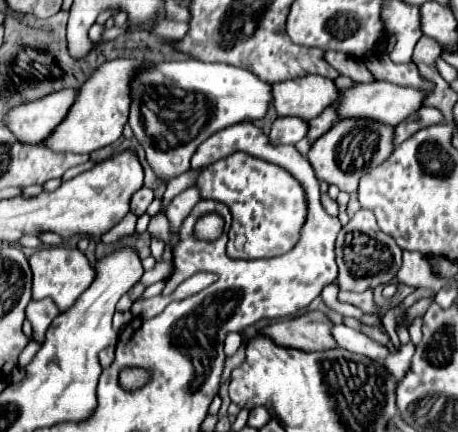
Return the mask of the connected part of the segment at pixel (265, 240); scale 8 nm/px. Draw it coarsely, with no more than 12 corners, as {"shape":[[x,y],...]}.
{"shape":[[235,152],[197,176],[231,210],[227,256],[295,248],[307,196],[287,170]]}

